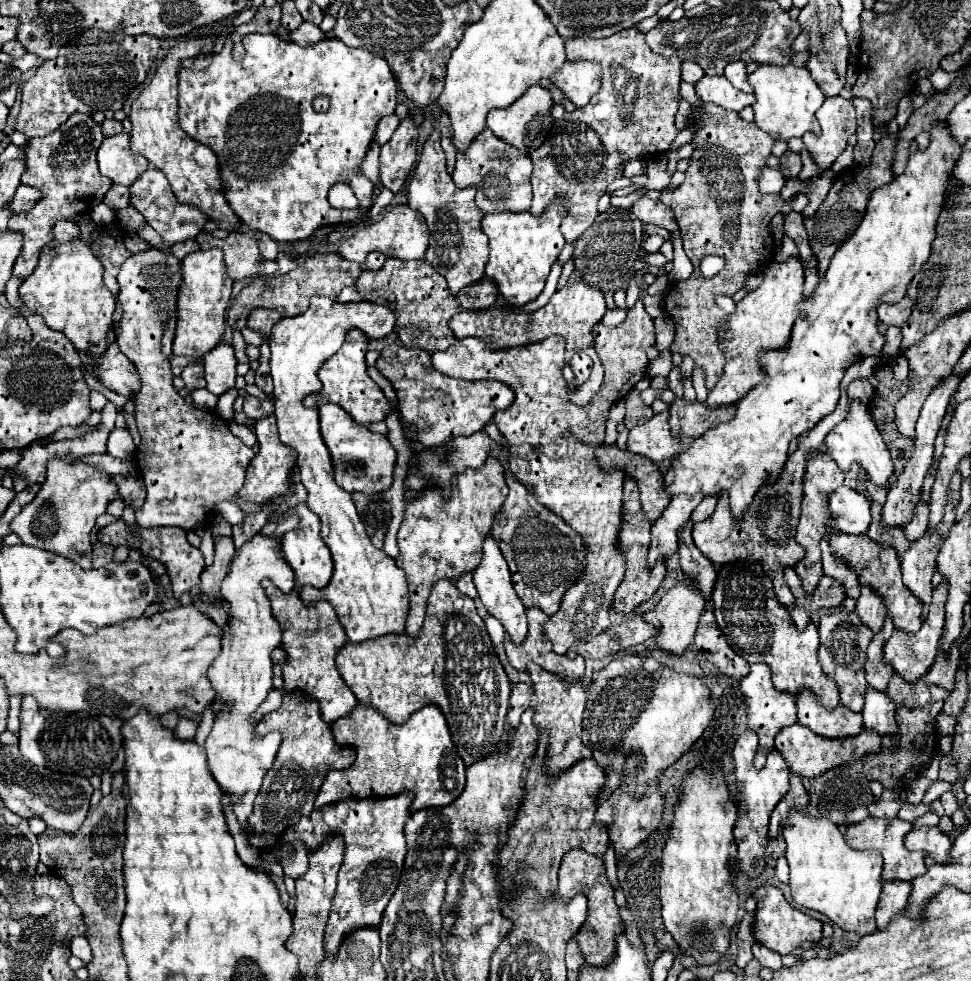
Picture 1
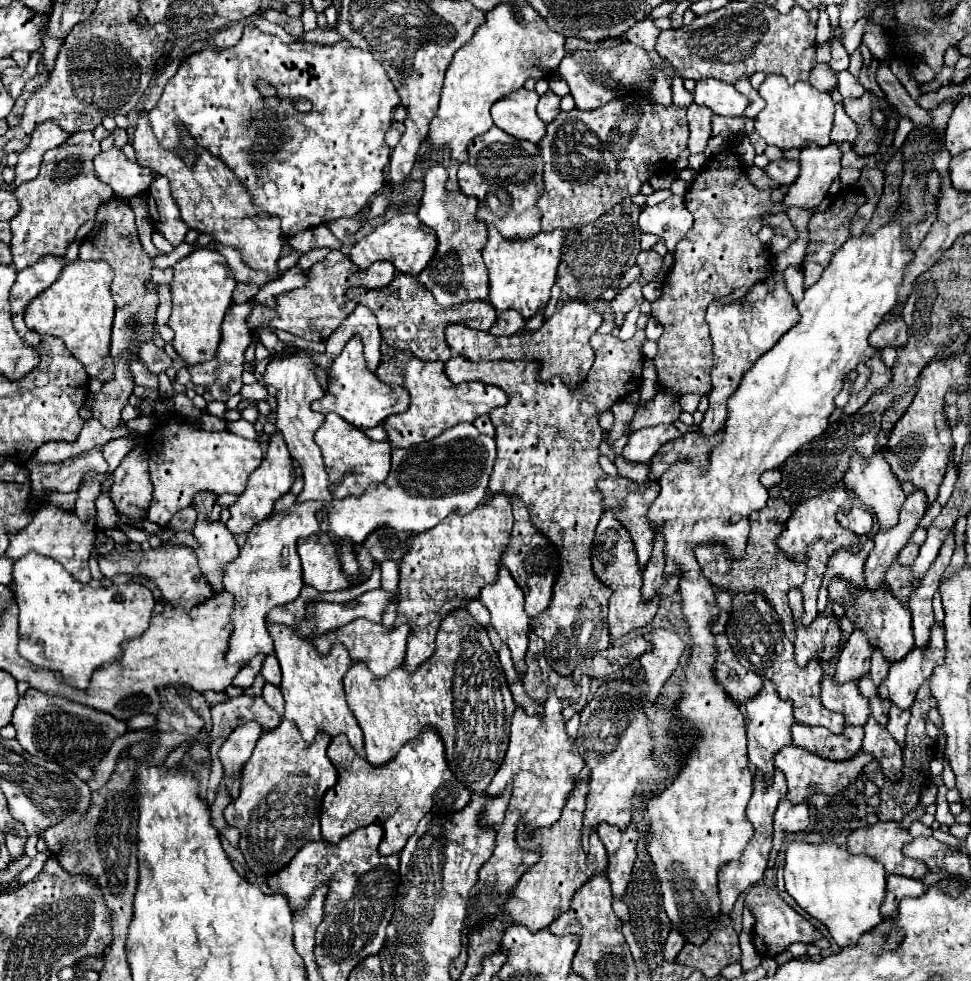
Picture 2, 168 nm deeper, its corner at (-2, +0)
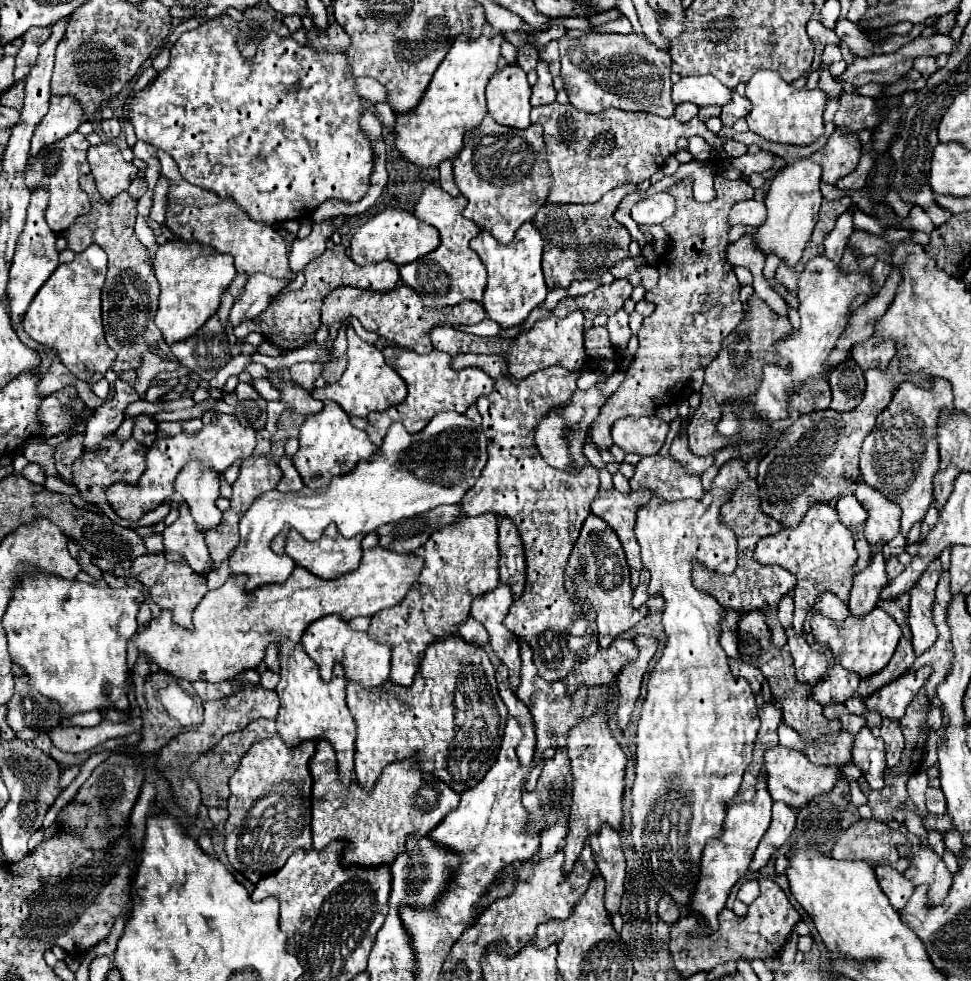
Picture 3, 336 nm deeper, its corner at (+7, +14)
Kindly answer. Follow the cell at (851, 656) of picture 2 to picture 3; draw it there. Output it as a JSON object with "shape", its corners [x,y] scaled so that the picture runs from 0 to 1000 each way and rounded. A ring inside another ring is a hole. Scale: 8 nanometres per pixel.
{"shape":[[[859,675],[859,679],[853,683],[851,691],[844,695],[842,701],[838,701],[836,712],[844,718],[844,720],[853,720],[853,718],[869,718],[875,709],[880,709],[882,701],[884,701],[884,687],[867,683],[863,679],[863,675]]]}

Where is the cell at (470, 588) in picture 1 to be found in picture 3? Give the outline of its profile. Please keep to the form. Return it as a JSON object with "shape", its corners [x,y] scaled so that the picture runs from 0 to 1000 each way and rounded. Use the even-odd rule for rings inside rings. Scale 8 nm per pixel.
{"shape":[[[486,628],[478,636],[474,636],[474,650],[482,652],[486,656],[492,656],[496,661],[503,656],[503,646],[501,646],[498,638],[494,634],[488,634]]]}

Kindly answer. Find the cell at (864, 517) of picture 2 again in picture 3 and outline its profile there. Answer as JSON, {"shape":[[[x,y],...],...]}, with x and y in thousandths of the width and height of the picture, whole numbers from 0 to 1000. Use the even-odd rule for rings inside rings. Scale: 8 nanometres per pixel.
{"shape":[[[867,506],[863,512],[861,512],[861,522],[865,526],[865,532],[873,538],[882,538],[886,534],[892,532],[894,528],[894,522],[886,516],[886,512],[882,510],[882,506]]]}

